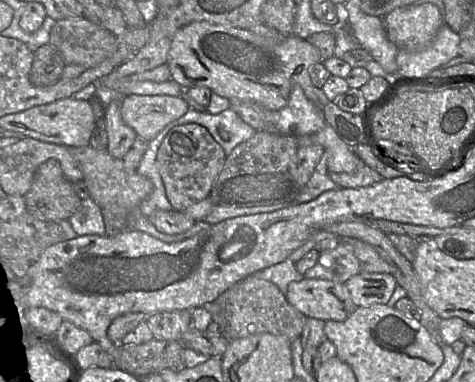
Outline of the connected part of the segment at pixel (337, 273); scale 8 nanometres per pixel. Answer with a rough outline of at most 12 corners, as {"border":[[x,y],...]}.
{"border":[[352,245],[319,252],[303,277],[345,283],[358,273]]}

